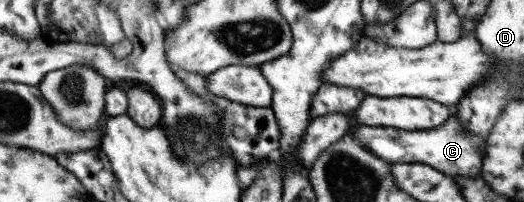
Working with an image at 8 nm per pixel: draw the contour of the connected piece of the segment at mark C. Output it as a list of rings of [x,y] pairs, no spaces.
[[[453,113],[443,125],[419,130],[417,133],[403,133],[397,129],[371,129],[371,127],[359,127],[353,133],[355,137],[359,137],[359,143],[363,143],[367,149],[371,149],[371,153],[375,153],[375,157],[389,163],[425,163],[449,177],[474,178],[480,175],[486,140],[477,140],[469,136]]]

